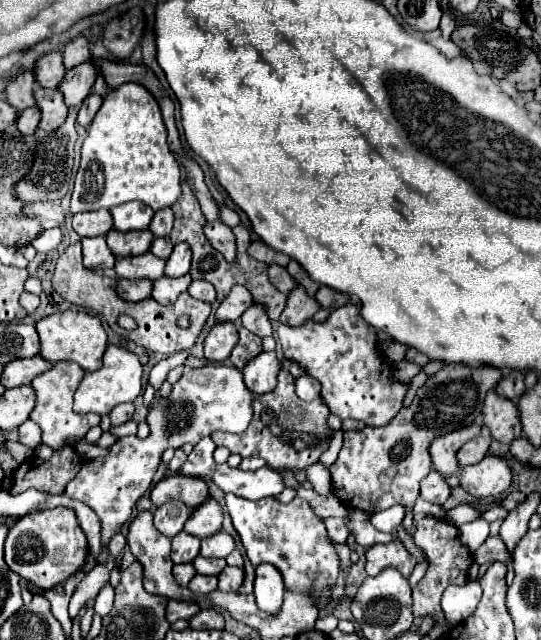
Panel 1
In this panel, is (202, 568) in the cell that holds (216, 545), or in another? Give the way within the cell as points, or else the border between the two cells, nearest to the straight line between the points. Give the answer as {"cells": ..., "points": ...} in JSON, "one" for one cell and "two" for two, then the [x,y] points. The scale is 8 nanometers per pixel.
{"cells":"two","points":[[199,554],[202,557],[207,557],[210,559],[225,558]]}

